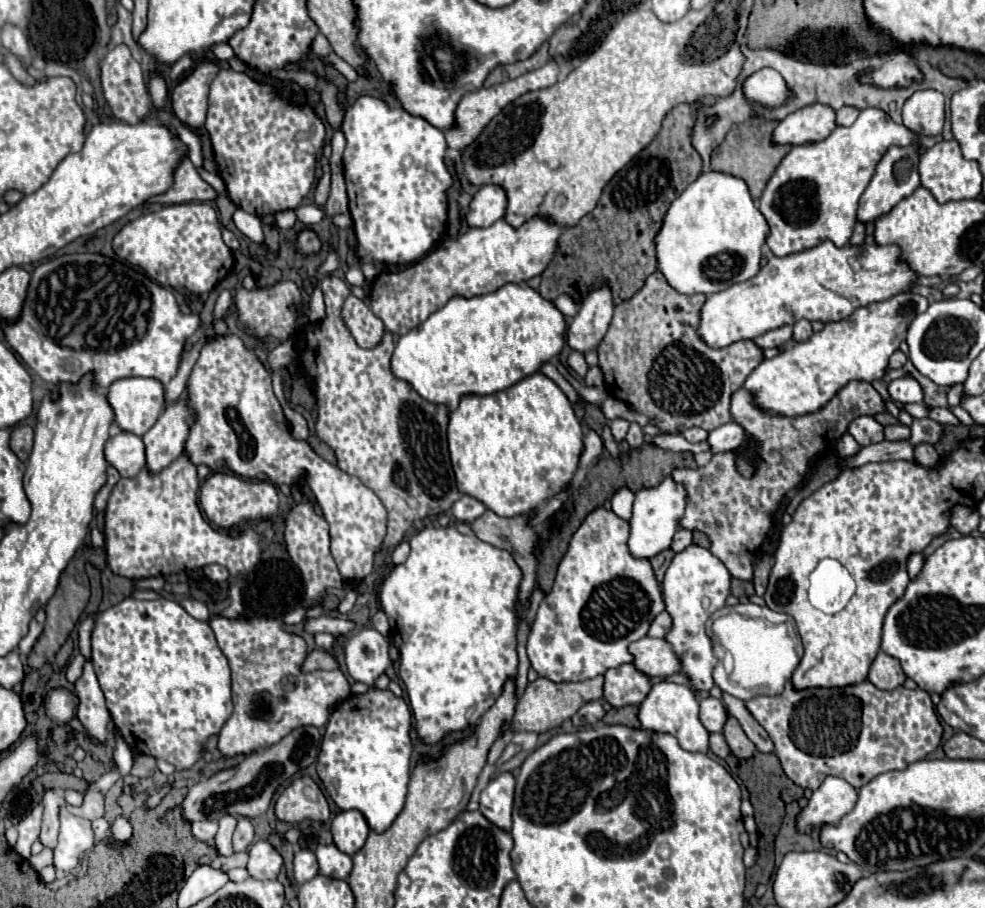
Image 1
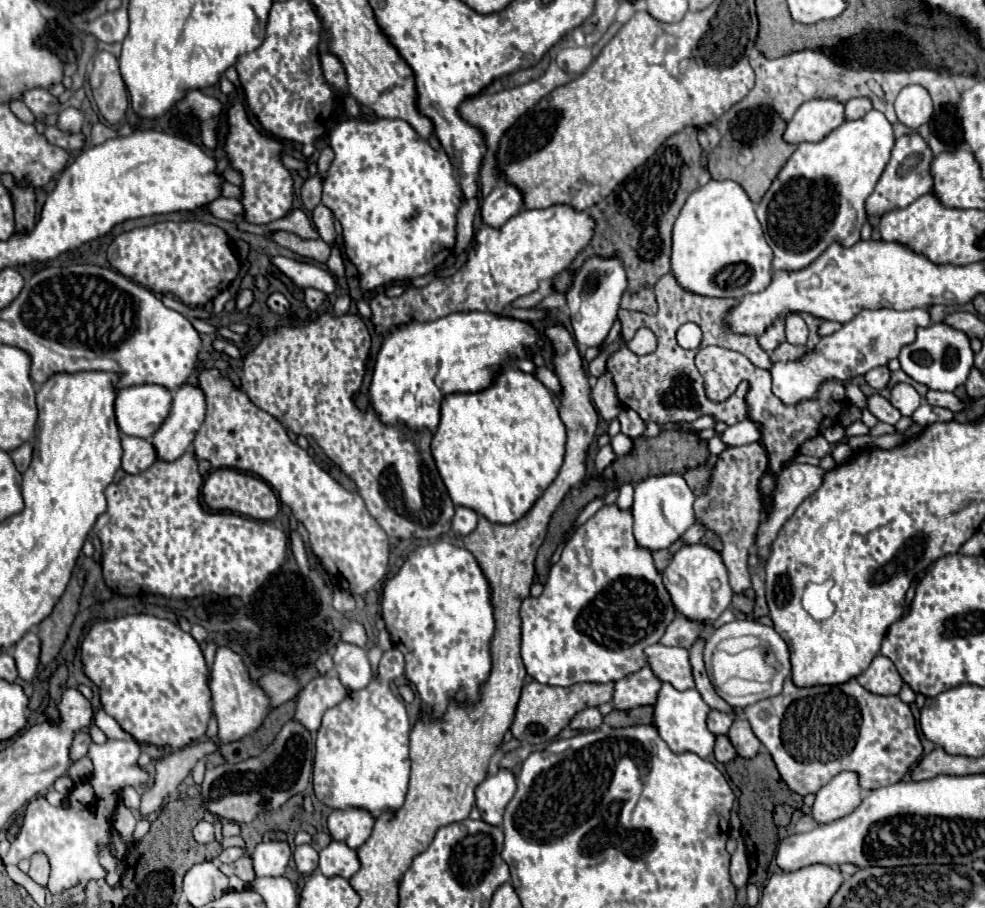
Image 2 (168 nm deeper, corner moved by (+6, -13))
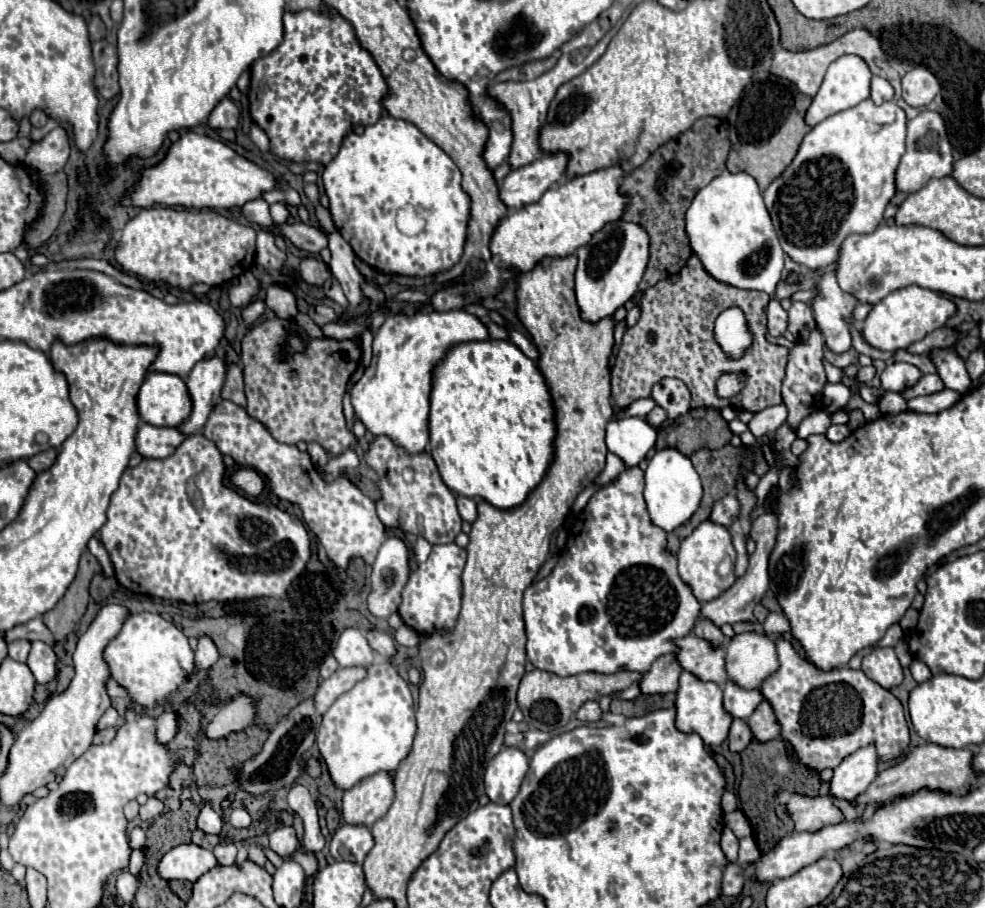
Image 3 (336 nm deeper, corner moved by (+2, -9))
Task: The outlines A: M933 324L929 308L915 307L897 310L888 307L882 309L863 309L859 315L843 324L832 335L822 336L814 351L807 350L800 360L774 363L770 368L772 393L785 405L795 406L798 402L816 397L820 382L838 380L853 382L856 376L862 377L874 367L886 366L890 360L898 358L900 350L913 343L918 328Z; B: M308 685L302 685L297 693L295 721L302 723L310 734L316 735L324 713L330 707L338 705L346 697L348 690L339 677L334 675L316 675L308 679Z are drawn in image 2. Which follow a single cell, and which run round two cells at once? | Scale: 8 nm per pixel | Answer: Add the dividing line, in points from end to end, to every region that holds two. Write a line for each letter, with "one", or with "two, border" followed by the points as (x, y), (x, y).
A: one
B: one

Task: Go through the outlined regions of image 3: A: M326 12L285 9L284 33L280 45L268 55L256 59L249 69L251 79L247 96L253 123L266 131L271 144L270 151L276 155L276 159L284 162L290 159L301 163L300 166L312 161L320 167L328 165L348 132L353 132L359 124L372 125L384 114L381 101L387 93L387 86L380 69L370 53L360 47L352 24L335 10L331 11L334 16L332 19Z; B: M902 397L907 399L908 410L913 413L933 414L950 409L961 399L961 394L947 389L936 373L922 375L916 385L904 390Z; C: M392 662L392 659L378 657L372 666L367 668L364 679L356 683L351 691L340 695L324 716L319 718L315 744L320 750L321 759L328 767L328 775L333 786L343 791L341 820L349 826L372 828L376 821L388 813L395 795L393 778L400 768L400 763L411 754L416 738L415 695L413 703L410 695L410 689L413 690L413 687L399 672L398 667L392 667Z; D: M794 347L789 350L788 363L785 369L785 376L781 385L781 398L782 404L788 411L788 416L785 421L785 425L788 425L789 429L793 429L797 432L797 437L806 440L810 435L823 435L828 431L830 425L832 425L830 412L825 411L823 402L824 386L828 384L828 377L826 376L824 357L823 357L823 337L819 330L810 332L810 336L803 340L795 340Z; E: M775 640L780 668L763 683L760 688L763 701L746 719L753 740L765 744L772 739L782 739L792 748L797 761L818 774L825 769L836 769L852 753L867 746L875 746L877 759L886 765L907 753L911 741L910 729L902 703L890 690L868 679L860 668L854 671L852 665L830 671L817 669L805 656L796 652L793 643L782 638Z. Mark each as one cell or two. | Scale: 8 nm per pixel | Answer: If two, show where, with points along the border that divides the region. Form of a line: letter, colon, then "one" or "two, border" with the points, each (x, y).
A: one
B: two, border (945, 388), (932, 394), (912, 396), (907, 400)
C: two, border (392, 778), (382, 771), (376, 772), (343, 792)
D: two, border (824, 410), (819, 409), (808, 415), (799, 424), (796, 429), (797, 431)
E: two, border (763, 700), (771, 707), (772, 717), (779, 729), (779, 737)

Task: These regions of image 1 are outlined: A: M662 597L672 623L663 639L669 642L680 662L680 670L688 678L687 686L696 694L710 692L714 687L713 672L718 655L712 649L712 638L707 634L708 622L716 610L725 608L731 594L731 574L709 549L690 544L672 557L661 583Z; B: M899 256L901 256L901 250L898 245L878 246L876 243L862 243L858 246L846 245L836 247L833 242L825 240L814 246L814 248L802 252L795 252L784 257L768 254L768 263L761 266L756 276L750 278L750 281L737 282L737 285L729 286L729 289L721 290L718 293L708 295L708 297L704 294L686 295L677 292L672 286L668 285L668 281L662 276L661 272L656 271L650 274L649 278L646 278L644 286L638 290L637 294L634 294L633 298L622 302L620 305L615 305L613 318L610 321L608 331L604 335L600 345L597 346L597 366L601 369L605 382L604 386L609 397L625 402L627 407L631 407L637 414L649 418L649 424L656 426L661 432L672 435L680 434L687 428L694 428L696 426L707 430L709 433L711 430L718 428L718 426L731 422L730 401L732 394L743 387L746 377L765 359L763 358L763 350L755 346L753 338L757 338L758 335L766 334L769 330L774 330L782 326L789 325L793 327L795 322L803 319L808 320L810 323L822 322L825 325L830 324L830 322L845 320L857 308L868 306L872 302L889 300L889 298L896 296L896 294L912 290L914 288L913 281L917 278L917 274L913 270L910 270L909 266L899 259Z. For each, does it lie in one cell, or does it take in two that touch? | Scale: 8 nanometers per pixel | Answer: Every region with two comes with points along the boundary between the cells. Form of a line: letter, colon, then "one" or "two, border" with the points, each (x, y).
A: one
B: two, border (707, 297), (699, 310), (696, 329), (705, 343), (718, 349), (741, 339), (752, 340)

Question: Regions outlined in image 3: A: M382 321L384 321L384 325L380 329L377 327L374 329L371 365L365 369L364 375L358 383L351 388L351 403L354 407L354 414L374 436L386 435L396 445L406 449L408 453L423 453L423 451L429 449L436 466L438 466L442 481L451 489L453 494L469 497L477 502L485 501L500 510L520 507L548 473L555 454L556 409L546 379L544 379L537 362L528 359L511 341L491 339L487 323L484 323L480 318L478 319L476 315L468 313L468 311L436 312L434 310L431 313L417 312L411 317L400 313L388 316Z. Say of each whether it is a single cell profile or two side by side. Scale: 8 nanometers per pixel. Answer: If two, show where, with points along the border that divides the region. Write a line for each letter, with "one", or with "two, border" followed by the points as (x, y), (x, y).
A: two, border (491, 339), (469, 340), (456, 344), (433, 370), (429, 394), (428, 448)

